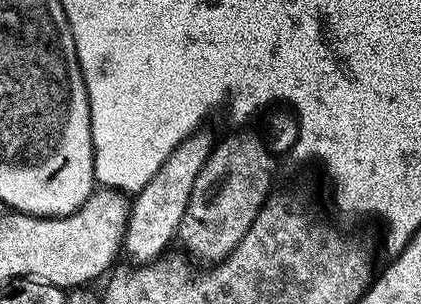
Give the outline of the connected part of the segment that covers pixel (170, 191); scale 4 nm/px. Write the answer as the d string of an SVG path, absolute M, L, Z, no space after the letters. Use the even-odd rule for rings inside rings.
M196 131L184 139L157 167L157 175L141 187L141 191L134 194L130 202L131 214L127 217L127 230L123 236L124 254L132 257L132 262L146 263L154 261L168 252L167 244L176 240L181 215L185 215L185 207L189 207L189 195L193 192L193 183L205 167L205 159L209 159L213 148L213 140L204 131Z

